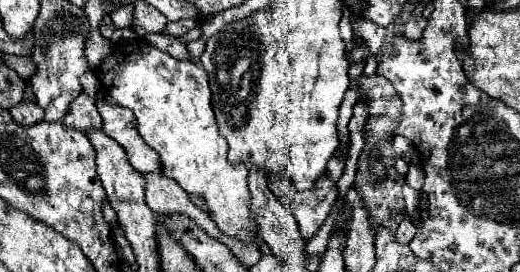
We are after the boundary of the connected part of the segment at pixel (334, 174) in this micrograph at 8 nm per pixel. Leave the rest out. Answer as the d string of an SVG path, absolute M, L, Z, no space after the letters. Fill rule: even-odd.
M332 156L327 164L327 168L330 171L331 180L337 182L343 174L345 162L341 156Z

